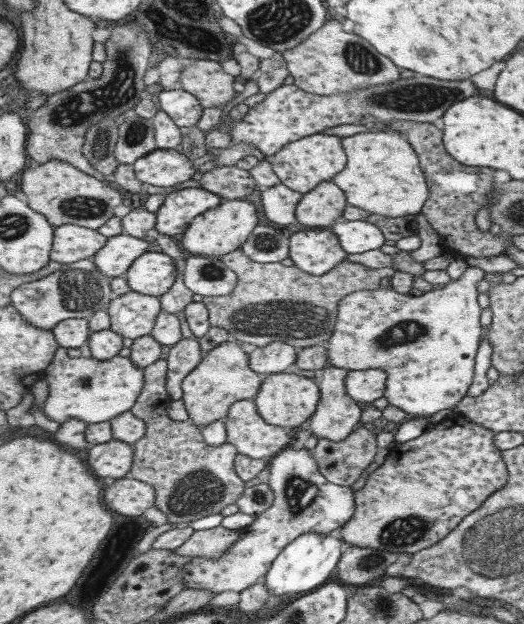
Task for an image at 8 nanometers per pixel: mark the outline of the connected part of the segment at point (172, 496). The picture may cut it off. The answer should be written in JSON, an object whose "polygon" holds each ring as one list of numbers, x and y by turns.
{"polygon":[[158,359,142,370,142,388,129,413,144,423,145,430,143,438,131,445,134,461,130,464,130,470,128,470,126,477,148,483,150,487,153,487,155,491,153,505,166,516,168,524,185,525,185,523,210,515,220,514,224,507,235,504,245,487,244,482,236,475,233,468,237,452,232,445,225,442,217,447,208,446,203,441,197,427,188,421,171,421,167,417,166,410,171,400,165,391,166,368,166,359]]}

